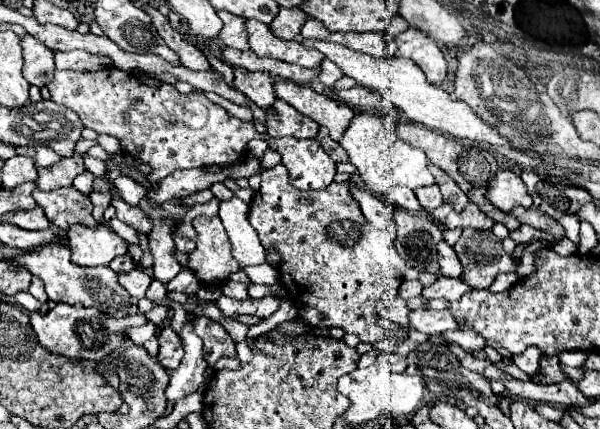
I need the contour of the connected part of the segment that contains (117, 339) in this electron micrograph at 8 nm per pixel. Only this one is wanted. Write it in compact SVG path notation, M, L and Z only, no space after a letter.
M59 302L47 314L33 312L29 318L39 344L47 348L51 354L59 354L65 358L83 358L91 362L97 362L99 358L107 356L117 346L121 346L121 330L129 326L138 327L147 324L147 318L143 314L133 314L123 320L115 320L109 318L107 314L101 314L99 310L85 308L79 304L65 304L65 302Z

